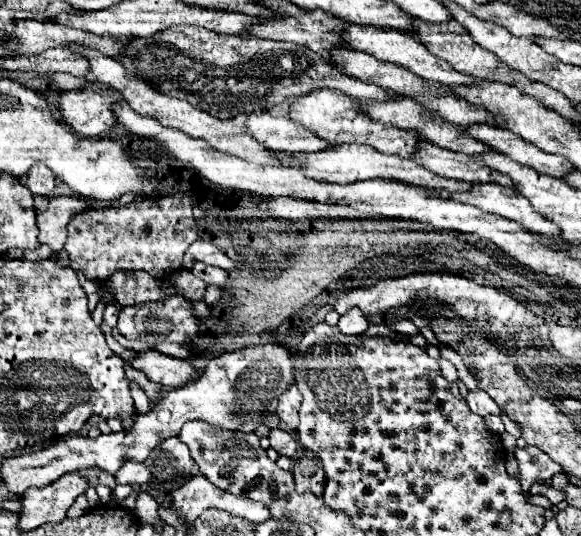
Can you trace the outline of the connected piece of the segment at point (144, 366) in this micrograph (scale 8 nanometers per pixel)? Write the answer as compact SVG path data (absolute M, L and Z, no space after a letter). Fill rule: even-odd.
M157 350L139 352L133 366L137 370L145 372L149 380L159 382L159 384L169 386L169 388L179 388L187 382L197 380L197 376L199 376L199 370L195 366L191 366L187 360L167 356L167 354L161 354Z

